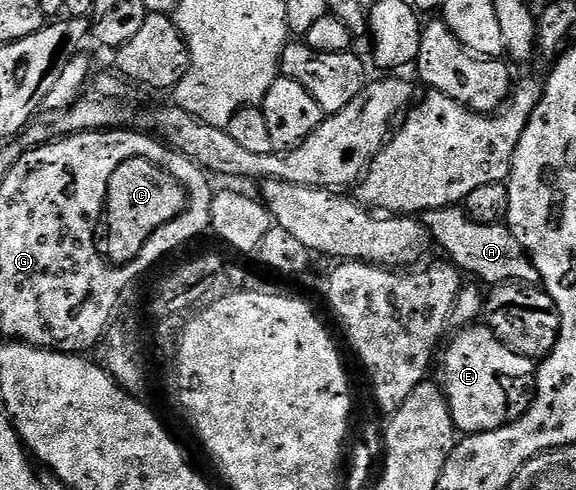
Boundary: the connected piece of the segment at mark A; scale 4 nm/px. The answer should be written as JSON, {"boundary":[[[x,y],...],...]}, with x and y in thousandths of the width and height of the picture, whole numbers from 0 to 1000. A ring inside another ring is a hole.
{"boundary":[[[799,418],[734,433],[733,453],[747,476],[752,498],[759,506],[766,504],[778,518],[773,522],[790,537],[800,555],[813,559],[814,553],[816,559],[828,561],[835,580],[938,578],[938,559],[924,537],[924,527],[910,514],[910,502],[875,455],[837,459],[818,447]]]}

